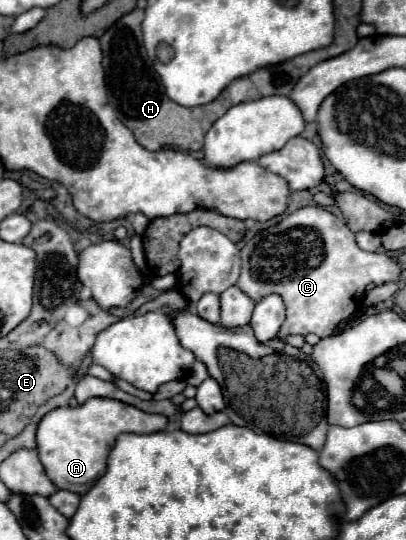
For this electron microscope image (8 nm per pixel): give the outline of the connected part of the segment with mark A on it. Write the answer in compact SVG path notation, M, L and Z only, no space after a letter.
M91 398L83 406L75 408L63 406L55 408L55 412L49 412L39 422L37 452L41 464L45 466L47 476L51 476L57 488L75 494L85 494L107 472L107 456L119 434L123 432L151 434L151 432L161 432L167 426L169 420L161 414L147 414L119 400Z

